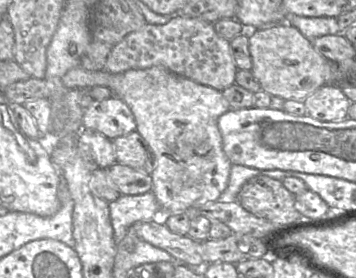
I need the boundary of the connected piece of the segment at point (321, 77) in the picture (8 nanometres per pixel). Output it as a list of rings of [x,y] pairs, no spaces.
[[[288,23],[257,29],[249,38],[251,72],[261,89],[284,100],[303,101],[318,88],[331,83],[331,62],[319,54],[312,41]]]

